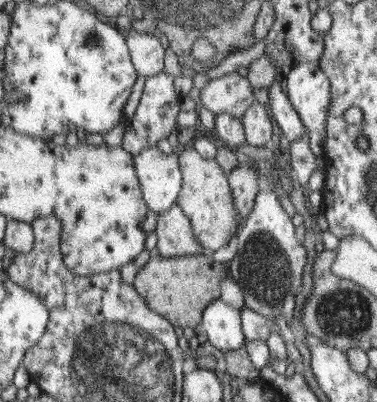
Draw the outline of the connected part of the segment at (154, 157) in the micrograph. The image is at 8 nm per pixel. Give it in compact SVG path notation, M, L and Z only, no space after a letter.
M157 146L142 149L134 156L135 172L142 184L142 196L158 215L176 203L181 191L182 174L178 151L165 154Z

